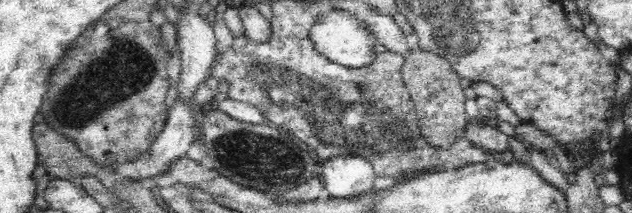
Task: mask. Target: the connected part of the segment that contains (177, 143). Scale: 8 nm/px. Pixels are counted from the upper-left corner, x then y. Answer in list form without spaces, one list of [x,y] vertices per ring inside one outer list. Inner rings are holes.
[[[177,99],[169,111],[165,129],[144,152],[131,160],[137,177],[127,177],[127,181],[133,185],[155,185],[159,177],[169,174],[191,147],[191,122],[192,113]]]

